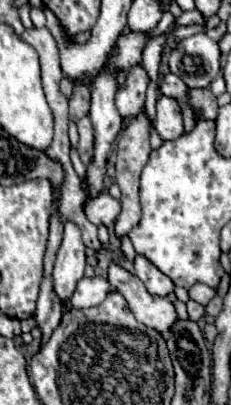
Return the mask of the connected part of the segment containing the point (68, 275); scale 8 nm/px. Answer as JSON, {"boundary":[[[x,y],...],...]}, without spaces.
{"boundary":[[[68,220],[64,224],[64,240],[58,250],[56,266],[52,272],[54,292],[62,302],[66,302],[72,296],[78,280],[84,276],[84,268],[86,268],[84,250],[86,246],[82,242],[80,228]]]}

